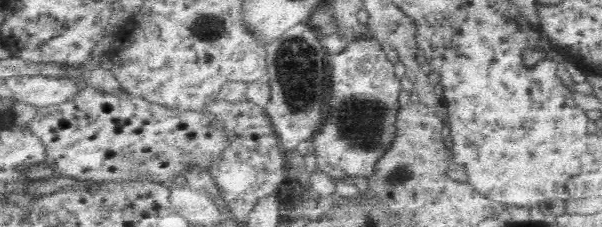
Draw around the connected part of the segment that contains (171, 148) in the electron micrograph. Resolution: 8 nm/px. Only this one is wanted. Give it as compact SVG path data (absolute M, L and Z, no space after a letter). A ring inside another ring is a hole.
M88 84L83 86L83 90L73 100L57 106L30 110L24 115L29 132L41 142L44 149L44 158L40 164L50 169L55 176L72 177L81 181L148 179L155 189L159 189L161 181L173 177L179 171L179 177L184 178L183 173L189 166L197 165L208 169L208 165L229 144L225 140L225 132L221 132L221 128L215 126L215 122L211 122L202 111L169 110L166 106L157 106L125 91L111 94L93 89Z

